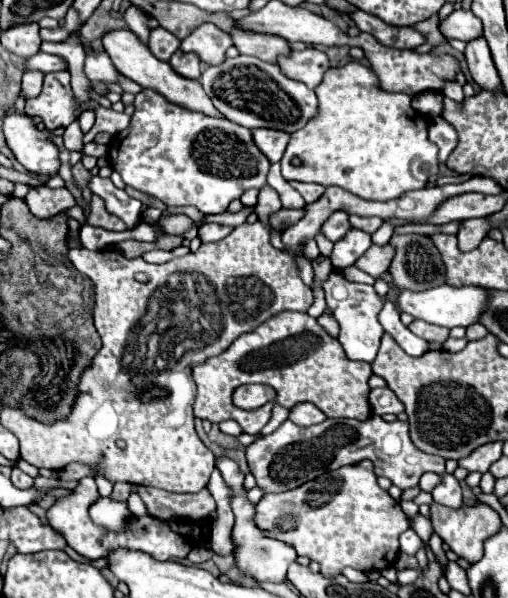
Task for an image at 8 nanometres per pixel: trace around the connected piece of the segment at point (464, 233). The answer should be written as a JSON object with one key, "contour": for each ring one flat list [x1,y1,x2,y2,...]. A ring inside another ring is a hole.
{"contour":[[486,218,468,219,459,222,459,232,457,232,459,248,463,252,465,250,473,250,485,238,485,234,489,230,491,230,491,226,487,224]]}

